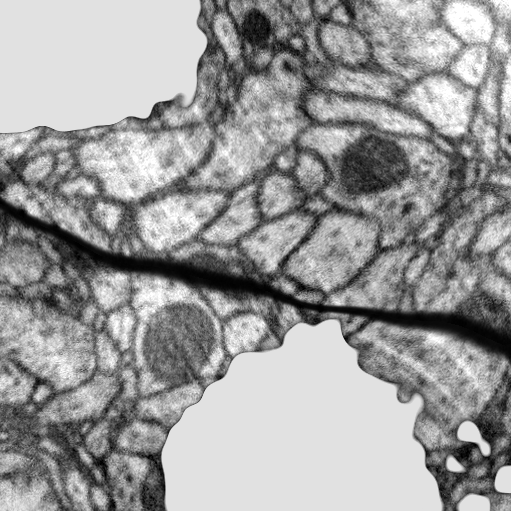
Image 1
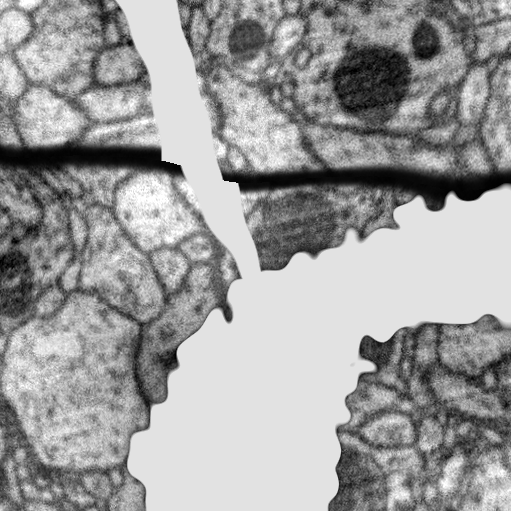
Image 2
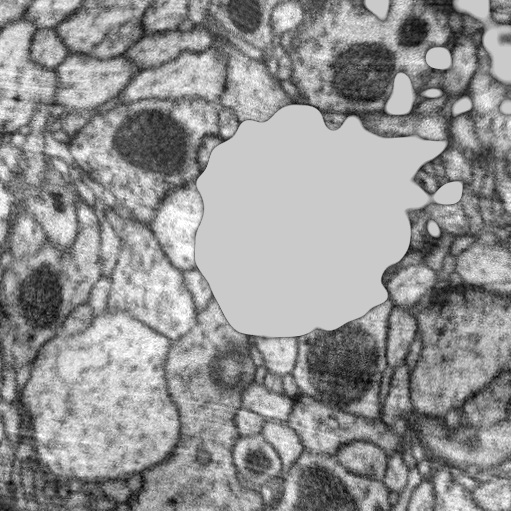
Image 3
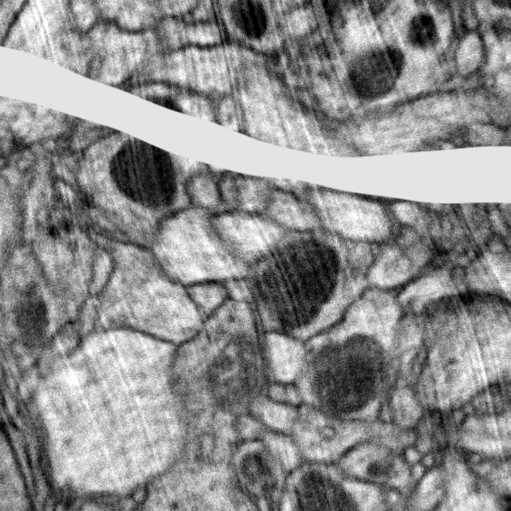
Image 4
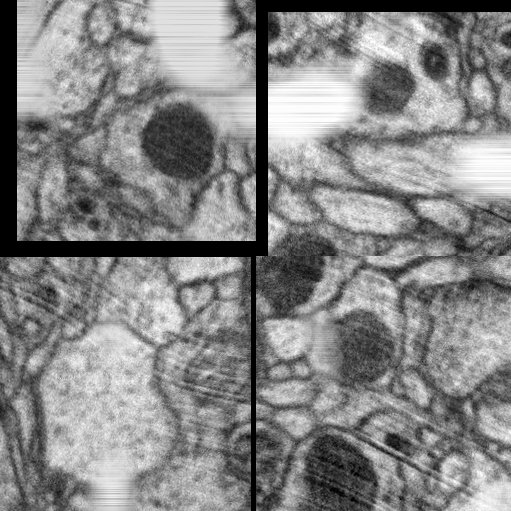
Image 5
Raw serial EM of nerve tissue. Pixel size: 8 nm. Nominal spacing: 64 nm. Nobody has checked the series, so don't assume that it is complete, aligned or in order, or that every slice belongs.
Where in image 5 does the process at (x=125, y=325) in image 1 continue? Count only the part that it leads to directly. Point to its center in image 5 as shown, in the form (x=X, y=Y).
(x=419, y=320)

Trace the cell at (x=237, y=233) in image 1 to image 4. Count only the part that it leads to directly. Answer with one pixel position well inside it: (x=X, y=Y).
(x=296, y=214)

